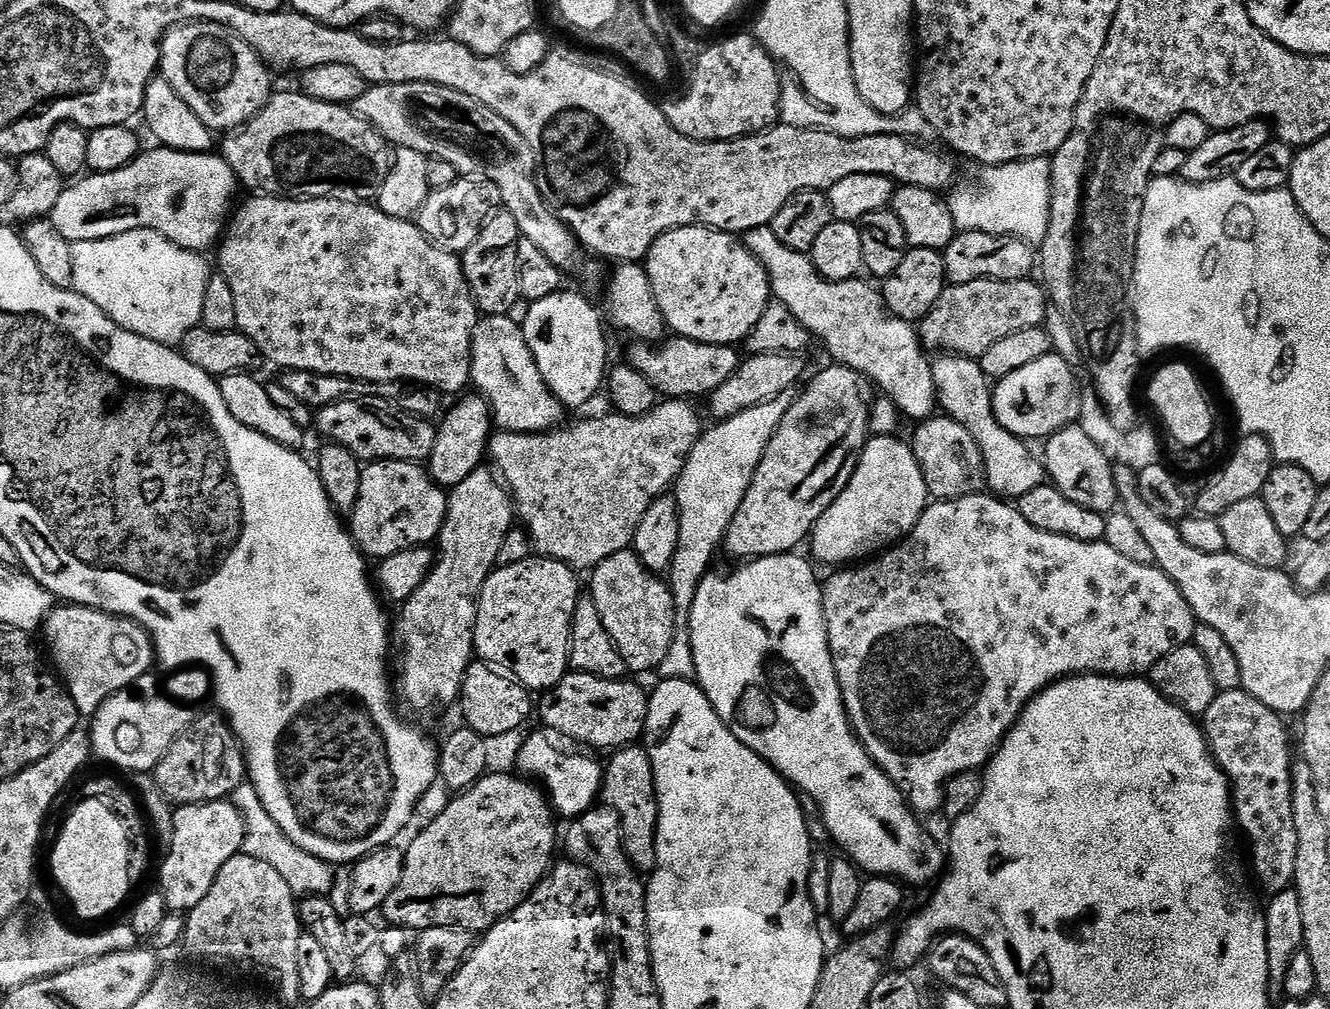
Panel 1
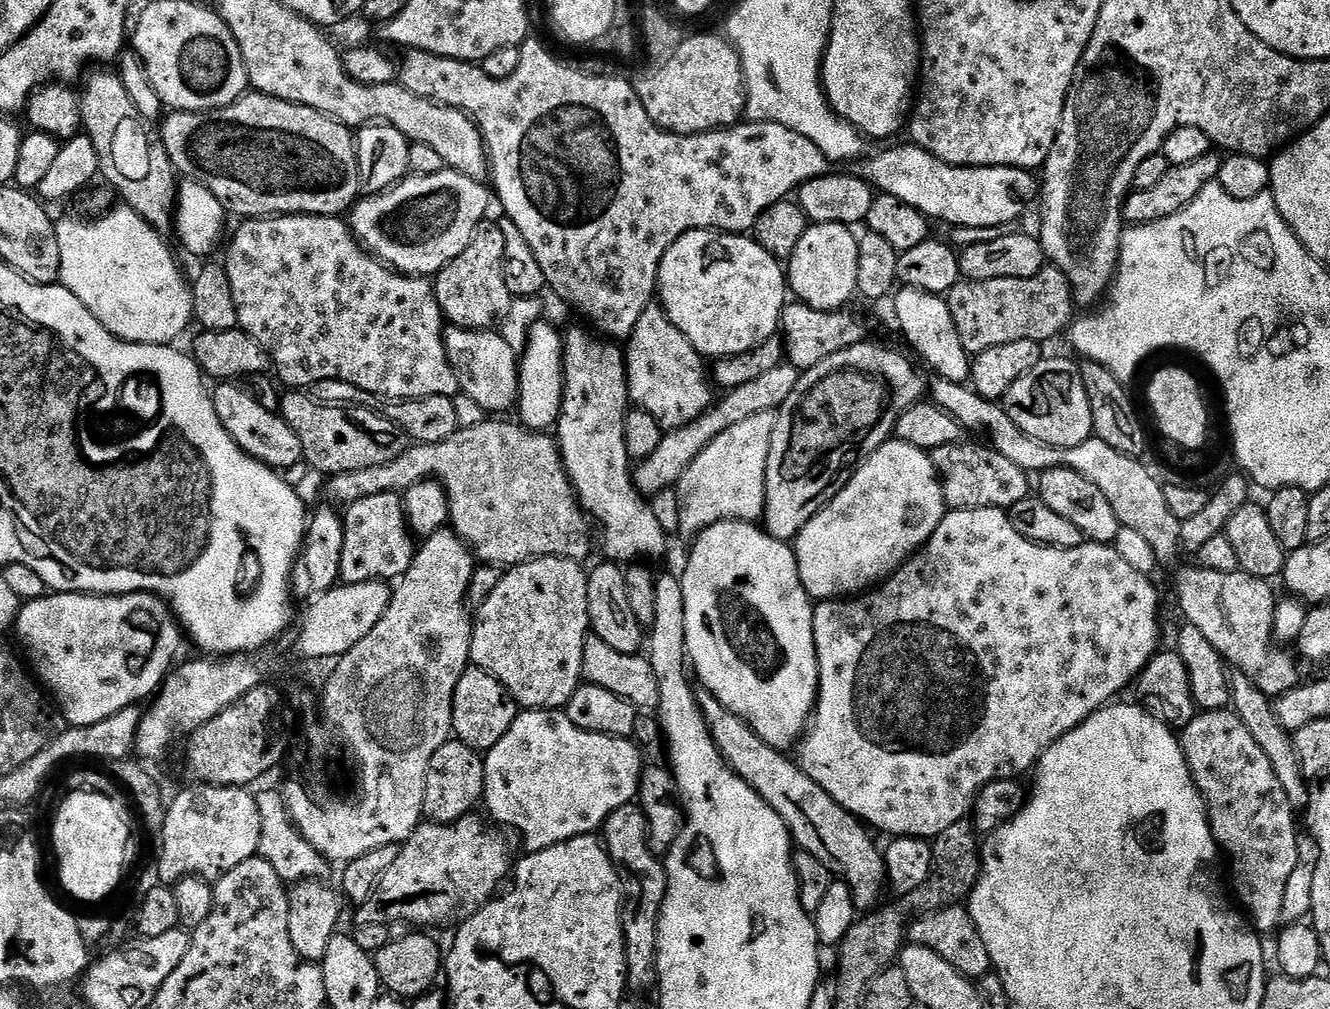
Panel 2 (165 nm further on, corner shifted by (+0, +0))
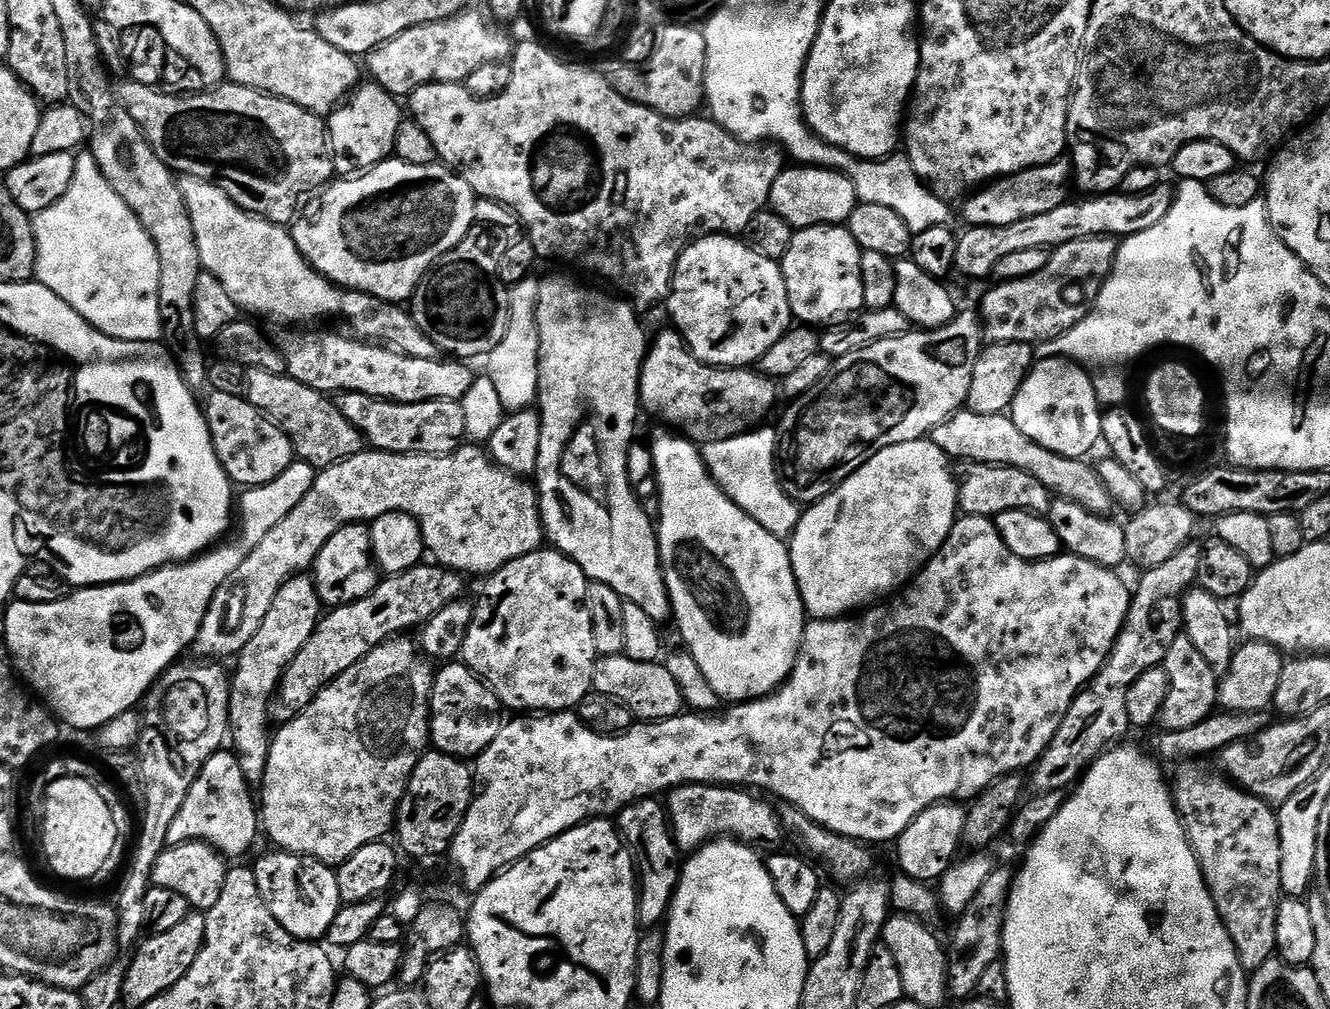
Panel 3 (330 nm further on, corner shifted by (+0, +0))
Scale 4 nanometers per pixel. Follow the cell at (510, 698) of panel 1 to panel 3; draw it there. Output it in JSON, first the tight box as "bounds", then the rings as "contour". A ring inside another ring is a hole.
{"bounds":[430,662,502,762],"contour":[[[448,662],[435,673],[430,705],[430,744],[437,752],[465,762],[480,756],[498,738],[502,727],[500,700],[492,689],[463,662]]]}

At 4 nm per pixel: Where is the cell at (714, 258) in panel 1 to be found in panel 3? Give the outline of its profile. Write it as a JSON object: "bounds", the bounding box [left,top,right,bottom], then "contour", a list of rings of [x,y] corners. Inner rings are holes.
{"bounds":[667,234,794,368],"contour":[[[732,234],[702,236],[685,247],[672,273],[667,308],[688,349],[703,364],[722,368],[755,365],[794,324],[783,267]]]}

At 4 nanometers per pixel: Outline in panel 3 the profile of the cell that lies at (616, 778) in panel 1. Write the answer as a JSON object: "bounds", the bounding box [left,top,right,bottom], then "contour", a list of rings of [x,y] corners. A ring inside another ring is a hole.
{"bounds":[666,784,782,854],"contour":[[[679,784],[671,789],[666,796],[666,811],[676,847],[681,853],[691,854],[717,838],[735,838],[749,846],[778,843],[782,825],[777,809],[759,800],[764,799],[759,795],[751,794],[756,795],[736,786],[718,784]]]}

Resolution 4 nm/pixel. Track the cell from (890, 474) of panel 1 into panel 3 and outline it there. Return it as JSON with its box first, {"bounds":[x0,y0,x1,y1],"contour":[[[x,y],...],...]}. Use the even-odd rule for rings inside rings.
{"bounds":[788,438,960,620],"contour":[[[925,438],[914,442],[895,444],[871,456],[857,472],[842,481],[829,496],[824,496],[821,500],[817,500],[815,504],[803,509],[798,526],[791,534],[788,553],[792,559],[794,578],[804,603],[804,610],[809,617],[817,620],[834,620],[847,617],[853,610],[863,609],[865,606],[871,605],[873,602],[879,601],[881,598],[903,588],[923,568],[925,562],[946,542],[950,530],[956,525],[958,519],[960,490],[957,477],[955,475],[952,477],[951,466],[953,467],[949,456],[942,450],[938,450],[938,446],[934,446],[931,439]]]}

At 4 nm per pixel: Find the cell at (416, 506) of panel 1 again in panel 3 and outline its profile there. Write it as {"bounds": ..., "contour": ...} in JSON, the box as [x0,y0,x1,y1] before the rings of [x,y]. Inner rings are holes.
{"bounds":[314,523,382,609],"contour":[[[367,523],[342,524],[338,534],[322,546],[314,565],[314,579],[321,605],[333,609],[353,604],[366,598],[366,594],[373,592],[380,583],[382,576],[372,559],[368,530]]]}

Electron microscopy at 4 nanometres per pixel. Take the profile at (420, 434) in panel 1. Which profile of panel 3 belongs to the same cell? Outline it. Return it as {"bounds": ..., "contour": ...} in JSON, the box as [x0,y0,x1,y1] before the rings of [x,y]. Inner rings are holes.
{"bounds":[246,366,365,469],"contour":[[[259,366],[249,367],[246,372],[246,399],[287,434],[293,453],[313,469],[328,468],[365,451],[363,434],[349,420],[342,418],[335,402],[325,393],[298,382],[290,375],[279,376]]]}

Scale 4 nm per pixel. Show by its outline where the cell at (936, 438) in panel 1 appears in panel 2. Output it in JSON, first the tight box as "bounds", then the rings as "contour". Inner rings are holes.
{"bounds":[930,438,1029,510],"contour":[[[965,438],[959,444],[938,446],[930,455],[940,483],[944,485],[944,502],[949,509],[1003,508],[1007,510],[1018,502],[1029,499],[1029,473],[1014,466],[1014,462],[1006,459],[1006,454],[998,454],[996,449],[987,443]]]}

